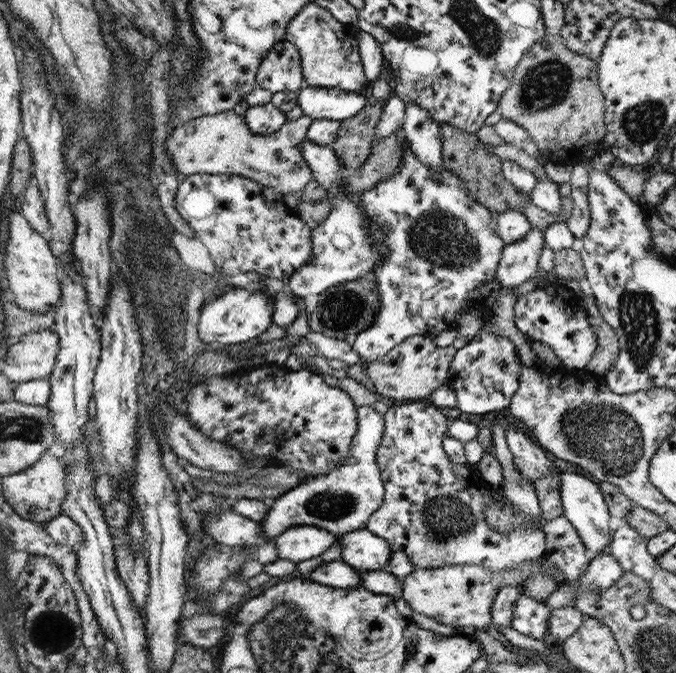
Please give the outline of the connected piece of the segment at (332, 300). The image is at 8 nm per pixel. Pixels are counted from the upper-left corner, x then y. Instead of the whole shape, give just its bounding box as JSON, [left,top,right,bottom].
[308,278,380,341]

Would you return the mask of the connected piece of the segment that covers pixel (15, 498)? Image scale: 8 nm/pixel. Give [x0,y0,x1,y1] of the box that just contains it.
[1,450,65,524]

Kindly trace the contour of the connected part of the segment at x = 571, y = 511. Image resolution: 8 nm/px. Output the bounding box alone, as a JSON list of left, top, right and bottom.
[558,470,611,558]

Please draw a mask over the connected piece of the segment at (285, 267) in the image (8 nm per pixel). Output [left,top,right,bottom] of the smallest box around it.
[174,174,311,281]

